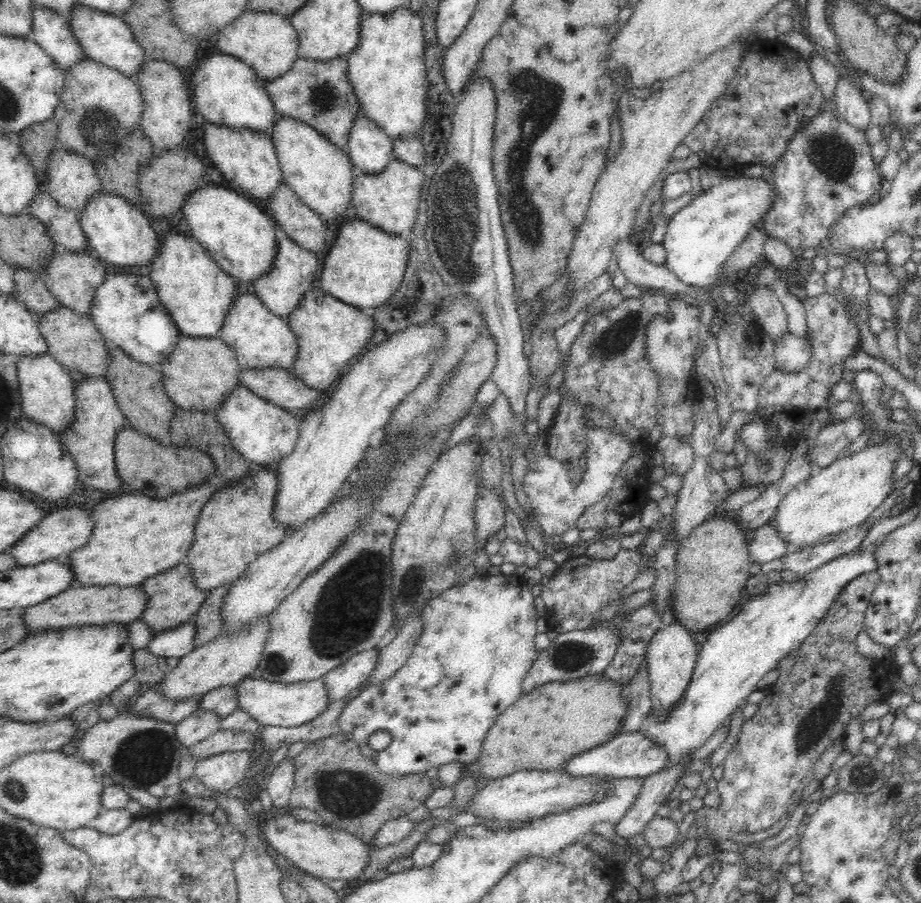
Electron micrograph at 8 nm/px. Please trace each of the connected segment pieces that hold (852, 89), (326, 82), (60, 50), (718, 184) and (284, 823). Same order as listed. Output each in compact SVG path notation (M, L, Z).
M846 75L838 76L834 99L830 106L852 126L866 130L871 125L871 110L869 103L861 94L859 86Z
M297 58L288 73L265 82L273 107L279 117L292 118L312 126L342 151L347 150L349 132L361 106L348 78L346 58L329 61L313 61Z
M34 7L32 37L65 71L86 59L70 26L70 17L58 15L46 7Z
M740 175L714 181L710 190L694 197L668 219L666 235L660 243L665 251L664 267L690 288L706 289L718 284L721 267L766 210L770 210L772 198L774 185L762 177Z
M294 815L264 820L260 825L262 836L274 854L290 858L294 866L321 880L356 880L366 868L372 846L348 831L334 831L318 823L306 822Z

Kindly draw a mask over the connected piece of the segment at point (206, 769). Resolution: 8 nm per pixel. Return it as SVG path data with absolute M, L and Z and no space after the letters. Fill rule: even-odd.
M249 751L217 754L198 761L193 775L208 788L227 793L240 786L251 761Z

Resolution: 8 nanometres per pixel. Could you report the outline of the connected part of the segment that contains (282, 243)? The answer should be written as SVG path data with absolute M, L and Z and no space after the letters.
M277 227L277 243L278 250L273 260L273 269L266 276L254 281L249 289L257 295L272 314L288 319L298 308L306 291L317 285L316 270L320 270L320 265L316 262L314 253L294 244L294 241L291 241L280 227Z

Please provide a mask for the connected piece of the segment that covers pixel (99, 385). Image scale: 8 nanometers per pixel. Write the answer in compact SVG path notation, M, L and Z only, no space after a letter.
M86 377L75 384L76 412L72 426L59 434L62 445L72 456L80 483L105 494L126 490L115 466L115 442L118 432L128 427L127 418L119 409L111 384L104 377Z

